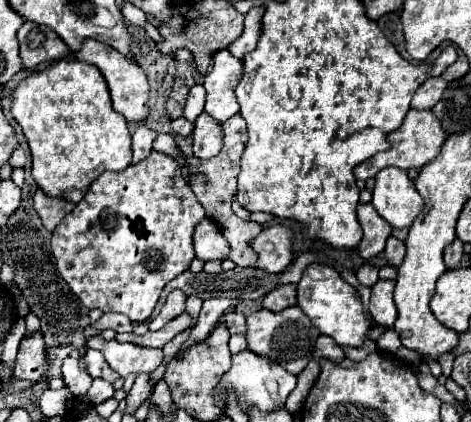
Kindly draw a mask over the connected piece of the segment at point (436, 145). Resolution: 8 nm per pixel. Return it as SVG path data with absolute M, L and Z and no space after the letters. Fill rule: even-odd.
M410 109L404 123L392 131L388 135L388 143L390 143L390 149L388 151L382 151L382 153L376 153L374 157L366 159L364 163L360 163L356 169L354 169L354 175L356 179L372 179L376 177L376 173L384 167L400 167L400 169L410 169L410 167L424 167L426 163L430 163L438 153L440 153L440 147L444 145L446 141L446 133L442 131L440 127L440 121L430 113L430 111L416 111L416 109Z

